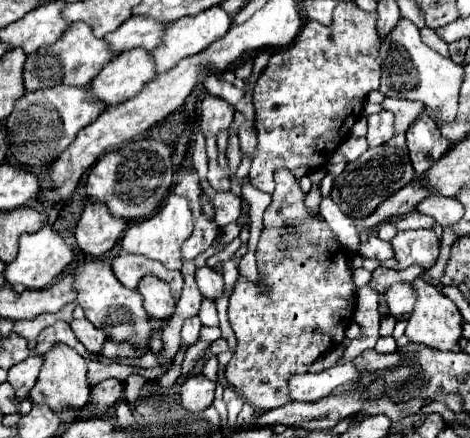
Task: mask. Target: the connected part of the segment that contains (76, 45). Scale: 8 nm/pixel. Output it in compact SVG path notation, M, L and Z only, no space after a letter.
M73 22L55 44L41 48L41 52L27 54L27 60L23 66L23 82L29 92L41 90L41 88L53 88L57 84L87 86L111 58L113 58L113 52L109 50L109 44L103 38L93 36L89 24Z

